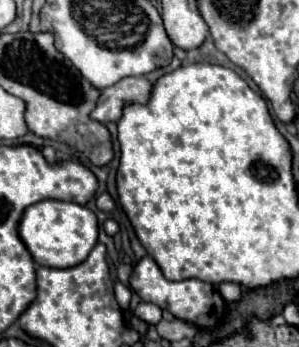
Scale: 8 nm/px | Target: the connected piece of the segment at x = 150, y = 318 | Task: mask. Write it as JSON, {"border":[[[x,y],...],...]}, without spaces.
{"border":[[[141,302],[137,308],[135,308],[135,314],[145,320],[147,324],[157,324],[161,320],[161,308],[155,306],[155,304],[147,304],[147,302]]]}

